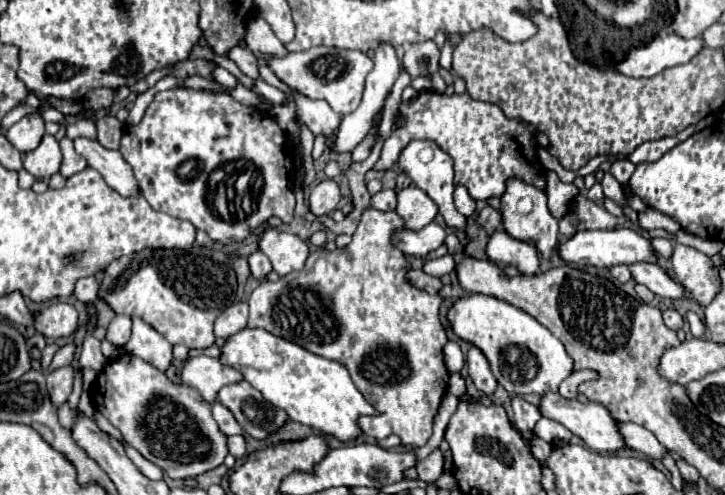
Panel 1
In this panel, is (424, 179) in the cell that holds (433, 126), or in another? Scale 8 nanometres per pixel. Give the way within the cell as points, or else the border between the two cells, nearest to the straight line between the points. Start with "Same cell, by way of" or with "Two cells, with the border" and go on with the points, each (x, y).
Two cells, with the border (396, 162), (400, 157), (401, 151), (412, 140), (433, 140), (446, 154), (452, 157), (455, 172), (453, 181), (455, 185)

